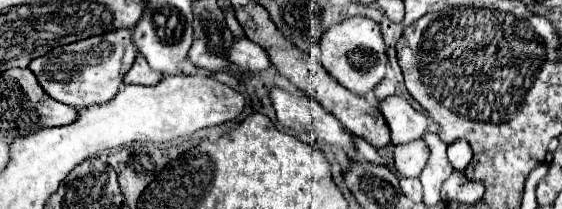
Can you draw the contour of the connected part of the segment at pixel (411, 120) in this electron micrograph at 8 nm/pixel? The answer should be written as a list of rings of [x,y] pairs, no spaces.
[[[388,96],[380,100],[380,112],[384,114],[384,120],[390,130],[390,144],[400,146],[408,144],[412,140],[418,140],[428,126],[428,118],[420,112],[416,112],[406,98],[402,96]]]

